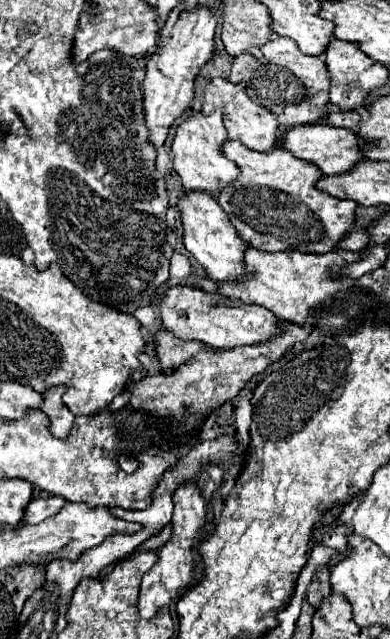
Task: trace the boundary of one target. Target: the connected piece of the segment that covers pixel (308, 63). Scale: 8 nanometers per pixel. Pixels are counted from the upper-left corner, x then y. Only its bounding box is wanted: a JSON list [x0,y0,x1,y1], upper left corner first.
[229,35,331,129]

